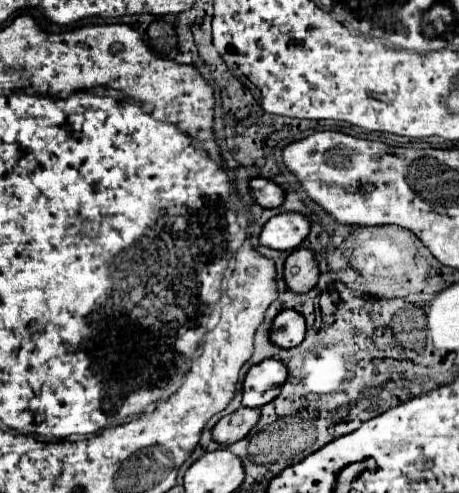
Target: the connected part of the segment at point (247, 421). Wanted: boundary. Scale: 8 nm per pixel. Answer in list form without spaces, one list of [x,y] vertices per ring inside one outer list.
[[[238,408],[236,412],[218,420],[218,424],[212,428],[212,438],[220,446],[230,446],[242,440],[256,426],[258,416],[258,408]]]

